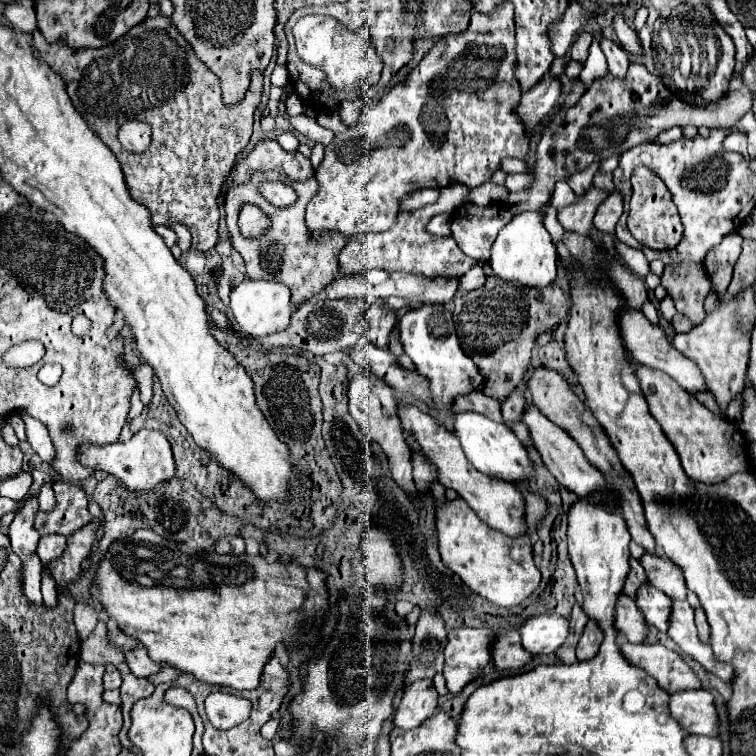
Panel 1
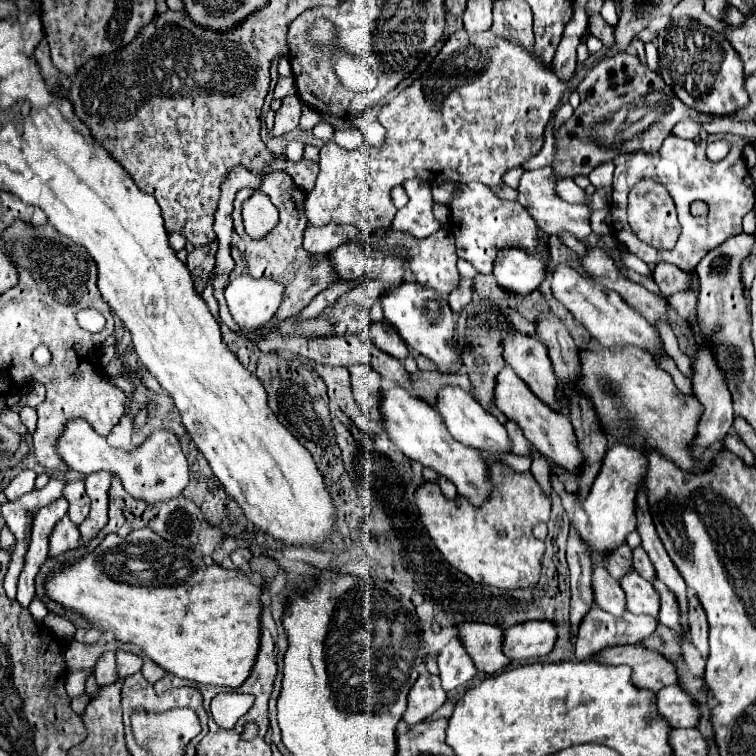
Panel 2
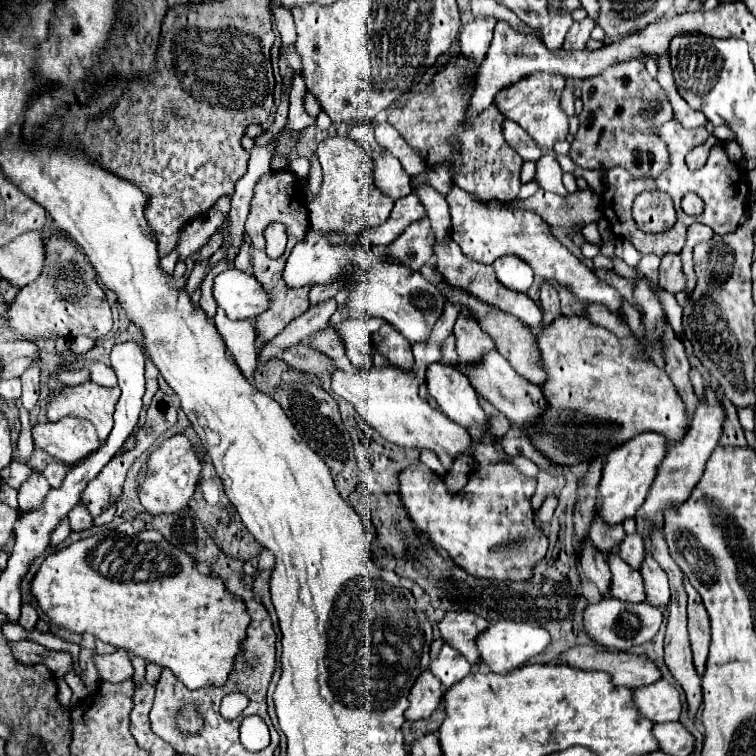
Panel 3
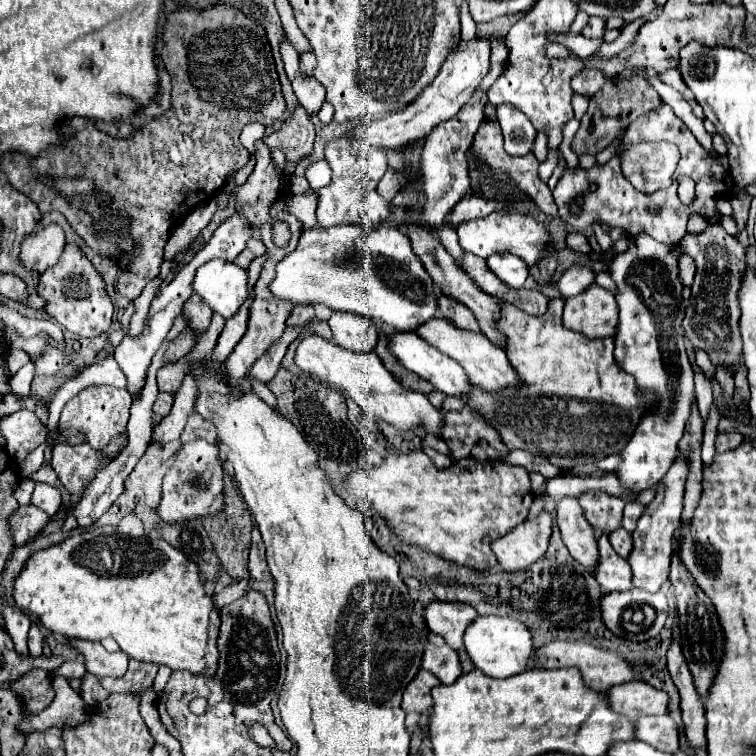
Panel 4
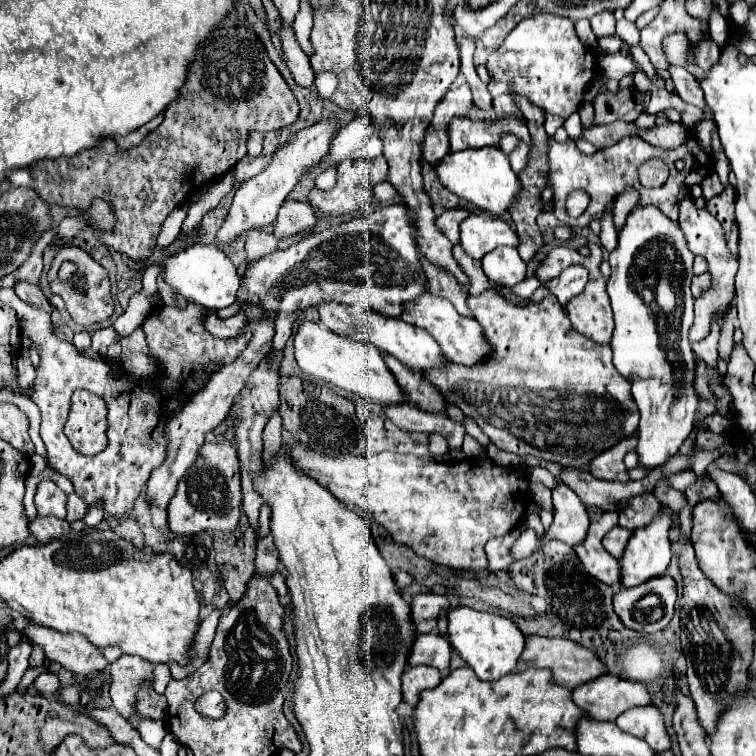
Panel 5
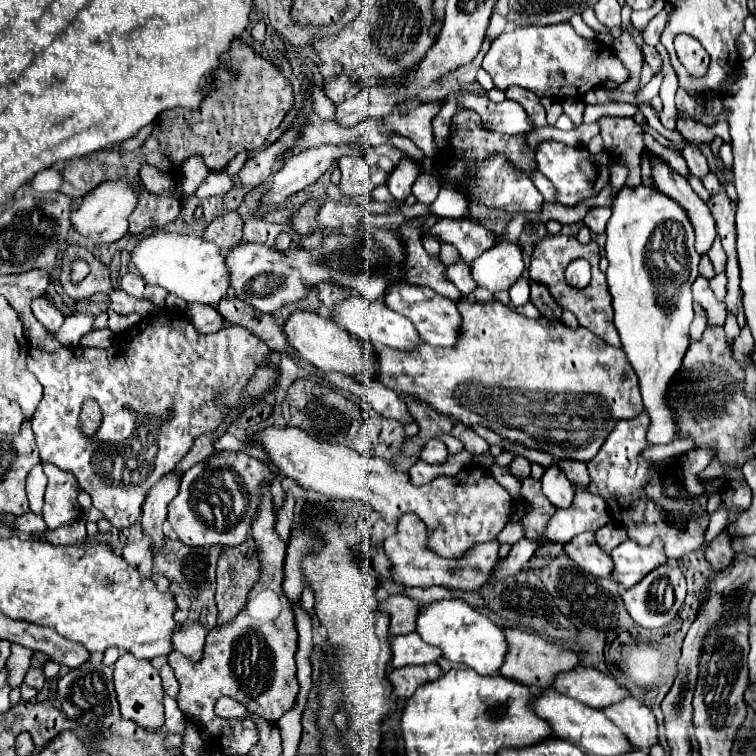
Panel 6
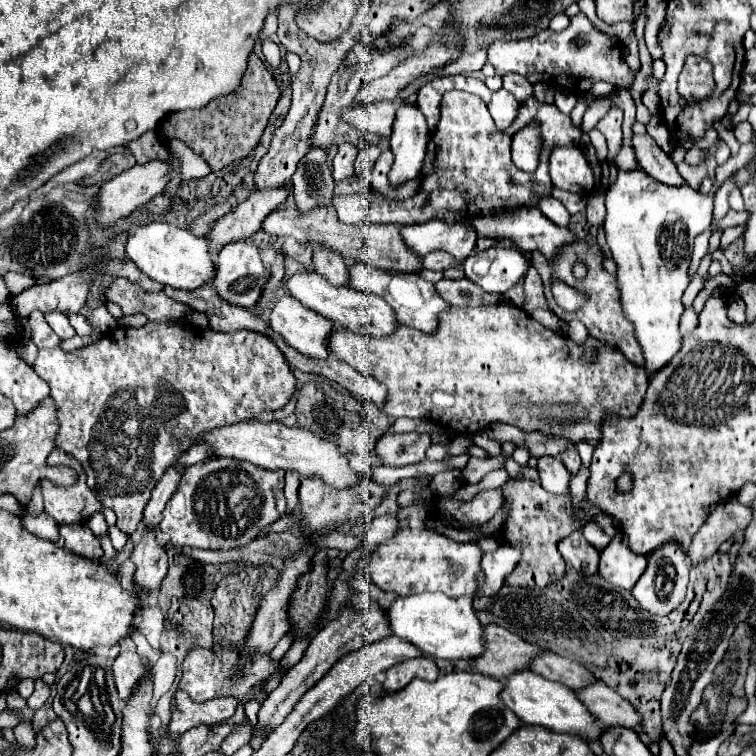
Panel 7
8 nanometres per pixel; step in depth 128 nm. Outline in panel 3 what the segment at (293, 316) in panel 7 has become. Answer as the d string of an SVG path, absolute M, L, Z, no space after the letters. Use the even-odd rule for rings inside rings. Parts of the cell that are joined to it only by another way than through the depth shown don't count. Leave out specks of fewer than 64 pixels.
M446 302L446 308L442 312L442 318L434 324L428 340L423 343L414 343L412 353L414 356L414 366L412 372L404 374L400 368L394 368L390 364L382 366L372 366L370 370L342 370L334 368L332 372L332 388L338 396L346 398L350 404L356 406L360 416L374 428L378 430L386 440L400 444L404 448L430 448L438 454L442 460L444 468L450 470L450 462L456 454L468 452L470 448L470 434L456 422L448 420L440 410L432 408L424 398L418 396L418 386L424 382L424 372L430 362L440 360L442 356L442 344L446 338L452 334L452 324L460 312L460 306L454 306Z

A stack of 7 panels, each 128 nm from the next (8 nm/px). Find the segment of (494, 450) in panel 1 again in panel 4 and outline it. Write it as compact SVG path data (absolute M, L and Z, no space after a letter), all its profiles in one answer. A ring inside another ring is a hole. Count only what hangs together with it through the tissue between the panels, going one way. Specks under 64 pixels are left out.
M390 332L388 334L388 350L404 368L408 368L410 372L416 372L418 376L422 376L436 390L444 392L446 396L460 398L470 388L470 380L468 380L468 374L464 372L464 368L460 368L460 364L456 360L452 360L448 354L440 352L436 346L428 344L416 332Z

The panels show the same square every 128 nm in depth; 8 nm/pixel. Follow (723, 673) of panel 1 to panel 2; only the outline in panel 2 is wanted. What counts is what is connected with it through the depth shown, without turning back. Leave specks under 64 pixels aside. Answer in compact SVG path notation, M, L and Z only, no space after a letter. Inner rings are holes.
M654 578L652 580L652 586L656 588L656 592L660 594L660 610L658 610L658 622L672 628L678 636L682 634L682 628L680 628L680 618L678 618L678 604L676 604L676 598L674 594L668 590L668 586Z

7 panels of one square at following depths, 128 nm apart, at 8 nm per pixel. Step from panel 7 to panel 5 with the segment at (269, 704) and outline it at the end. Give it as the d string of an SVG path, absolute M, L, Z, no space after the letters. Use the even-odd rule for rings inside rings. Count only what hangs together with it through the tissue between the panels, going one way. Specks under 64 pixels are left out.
M414 594L412 596L412 610L410 618L414 624L414 630L424 634L424 632L434 632L436 630L436 620L442 610L450 610L450 602L446 596L438 594Z

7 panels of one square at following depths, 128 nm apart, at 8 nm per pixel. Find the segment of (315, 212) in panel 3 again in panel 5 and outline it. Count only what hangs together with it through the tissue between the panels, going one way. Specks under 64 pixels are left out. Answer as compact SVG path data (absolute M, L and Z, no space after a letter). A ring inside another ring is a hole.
M376 156L370 160L344 160L338 164L338 184L330 192L314 190L310 194L312 206L322 210L326 216L342 216L360 210L364 204L372 202L374 198L374 186L378 182L388 180L388 162L384 156Z

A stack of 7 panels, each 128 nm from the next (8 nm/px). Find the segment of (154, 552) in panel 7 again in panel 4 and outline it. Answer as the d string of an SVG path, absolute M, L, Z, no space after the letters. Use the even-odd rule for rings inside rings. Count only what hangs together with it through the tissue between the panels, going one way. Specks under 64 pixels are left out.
M276 200L276 202L272 204L272 208L270 208L270 222L262 224L262 226L260 226L260 232L262 232L262 240L264 240L264 244L266 244L266 248L268 248L268 260L266 260L266 264L264 264L264 268L262 268L262 274L260 274L260 278L258 278L258 282L256 282L256 286L254 286L254 302L252 302L252 306L250 306L248 330L246 330L246 334L242 336L242 340L236 344L234 352L232 352L232 354L228 356L228 360L224 362L224 376L226 376L228 384L236 384L242 376L246 376L246 374L250 372L252 364L284 334L284 320L288 318L288 312L292 310L292 304L288 304L288 302L284 302L284 300L276 300L276 298L268 292L268 284L272 282L274 266L278 264L278 260L282 260L286 254L290 254L290 252L296 248L298 238L300 238L300 232L302 232L300 222L298 222L294 216L290 216L290 214L284 212L282 200ZM274 222L286 222L288 228L290 228L292 238L290 238L288 246L284 246L284 248L280 248L280 246L274 244L274 238L272 238L272 236L274 236L274 232L272 232L272 224L274 224Z

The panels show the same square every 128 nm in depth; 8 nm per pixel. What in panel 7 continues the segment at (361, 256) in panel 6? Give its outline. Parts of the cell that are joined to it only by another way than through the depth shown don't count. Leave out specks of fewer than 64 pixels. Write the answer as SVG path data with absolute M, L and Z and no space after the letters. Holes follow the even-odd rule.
M242 240L242 242L230 242L218 252L218 262L212 278L212 288L230 304L236 304L240 308L254 308L262 286L266 282L266 272L264 264L260 260L260 250L252 240Z

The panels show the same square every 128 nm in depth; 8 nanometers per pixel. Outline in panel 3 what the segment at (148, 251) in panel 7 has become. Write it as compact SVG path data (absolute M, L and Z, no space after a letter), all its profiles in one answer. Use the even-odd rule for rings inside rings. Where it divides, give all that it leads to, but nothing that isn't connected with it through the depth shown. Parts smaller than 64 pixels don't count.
M236 268L216 274L212 292L214 300L230 320L254 320L258 312L264 312L268 306L268 296L254 276Z

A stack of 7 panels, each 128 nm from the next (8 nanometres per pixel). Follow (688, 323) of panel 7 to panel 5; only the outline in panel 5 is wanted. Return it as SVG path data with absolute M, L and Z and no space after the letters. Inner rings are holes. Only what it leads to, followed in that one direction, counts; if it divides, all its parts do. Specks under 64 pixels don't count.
M684 196L678 204L678 210L680 210L680 218L678 218L678 224L680 228L684 228L684 234L686 234L686 240L688 240L688 246L694 254L700 254L708 260L708 272L712 274L712 286L708 292L704 292L702 296L696 298L694 302L694 326L690 328L690 340L702 340L708 332L710 332L710 318L714 312L720 312L724 314L724 310L728 308L732 296L734 296L734 276L736 276L736 270L738 270L738 260L732 258L732 254L728 252L728 246L726 246L726 238L724 238L724 230L720 226L720 222L706 210L706 208L698 208L694 198L692 196Z

